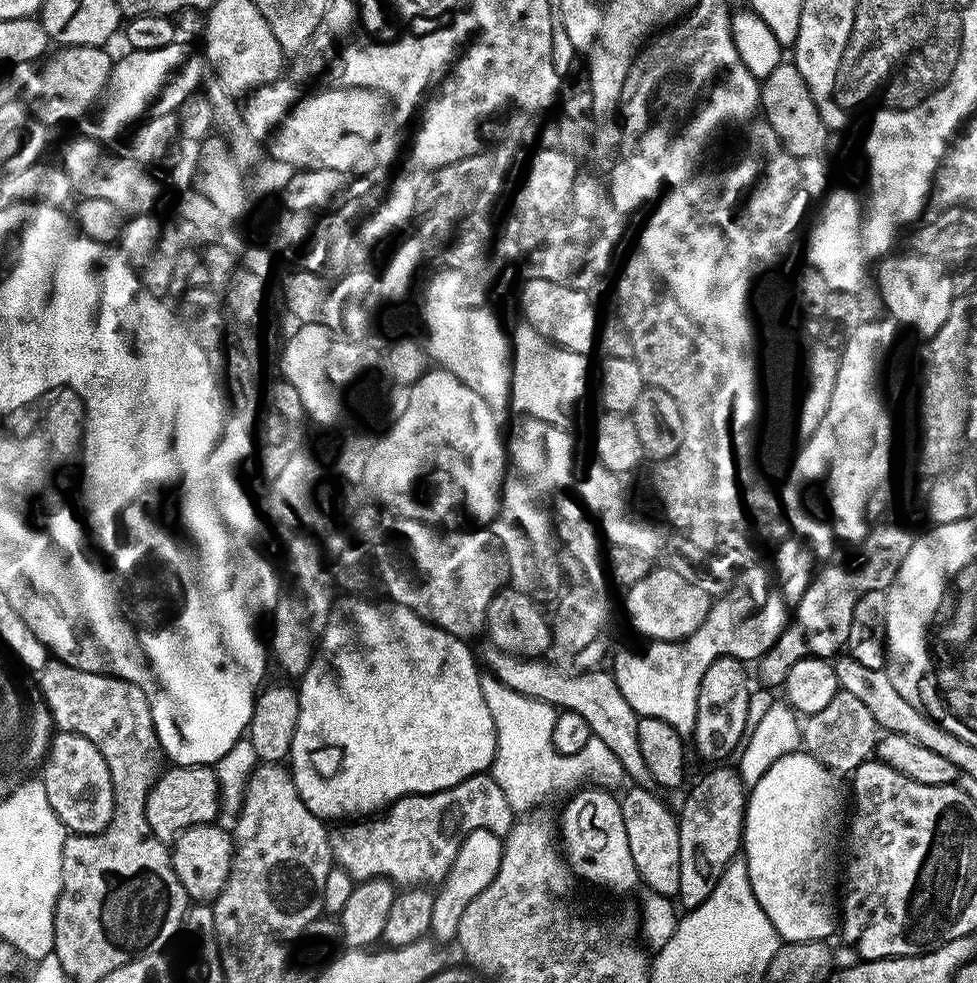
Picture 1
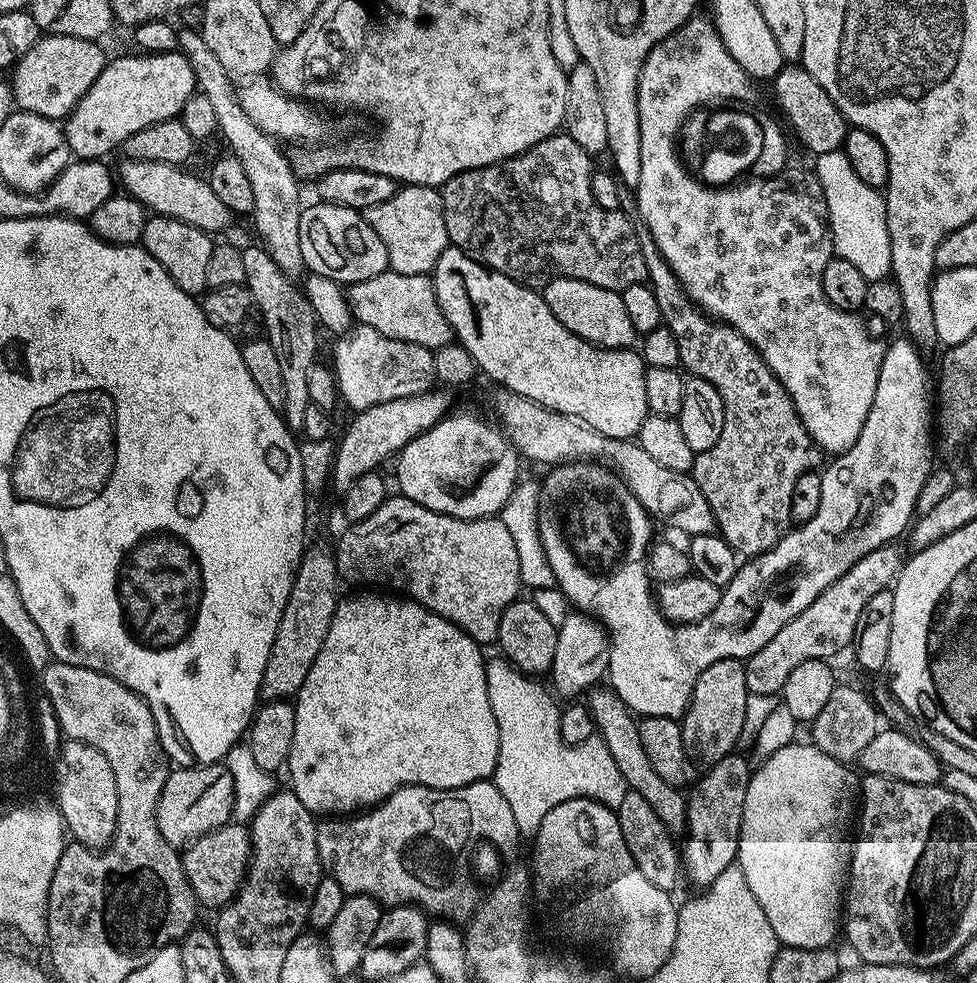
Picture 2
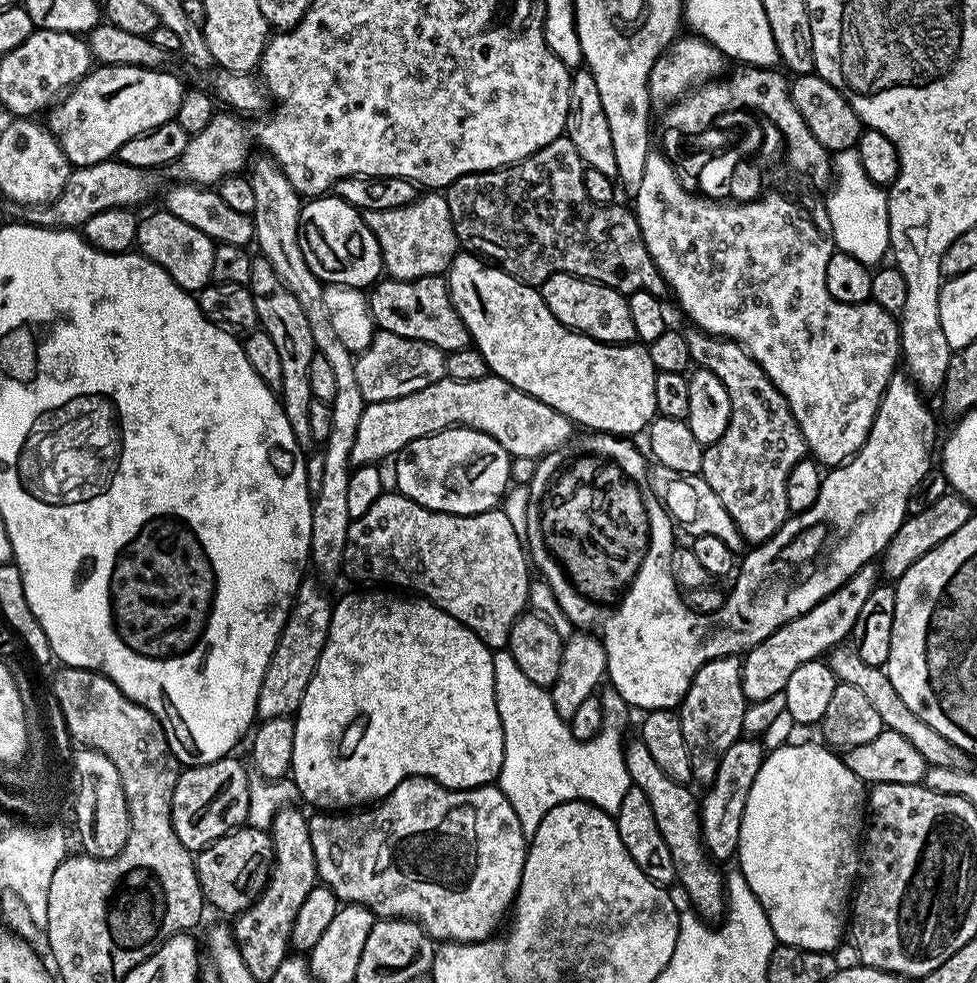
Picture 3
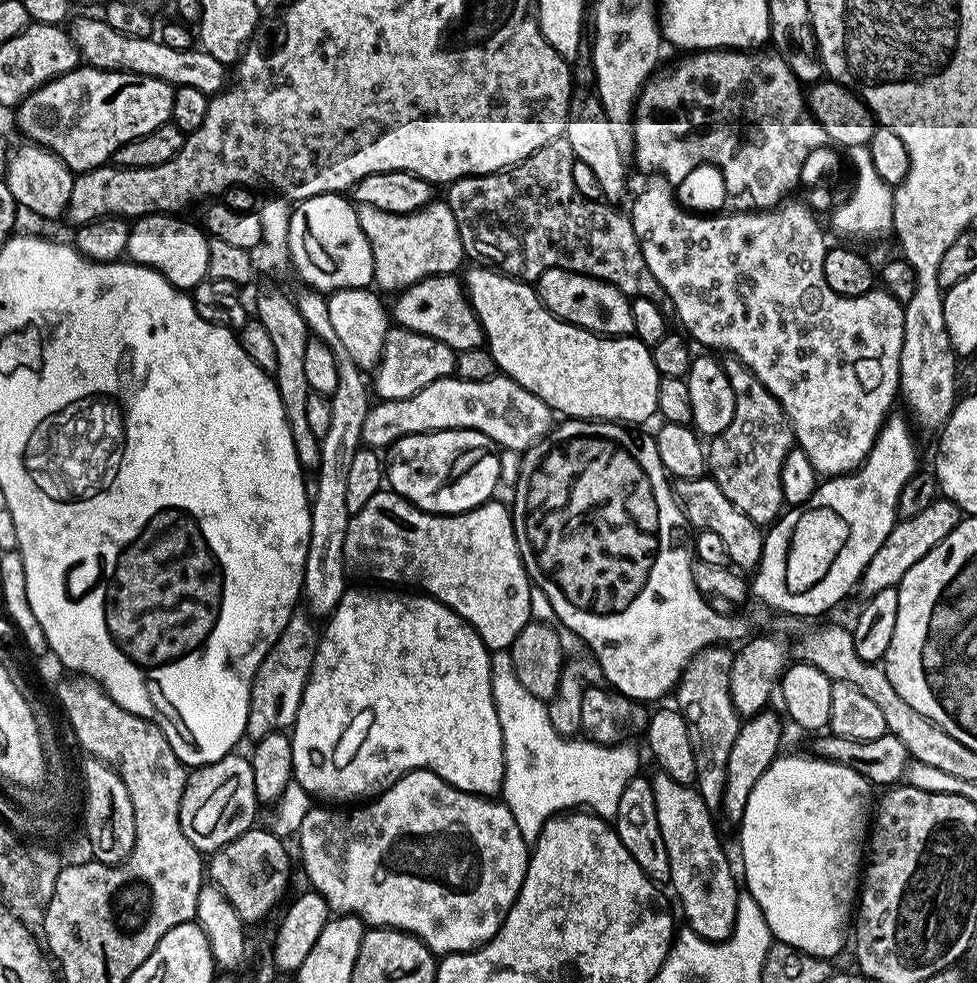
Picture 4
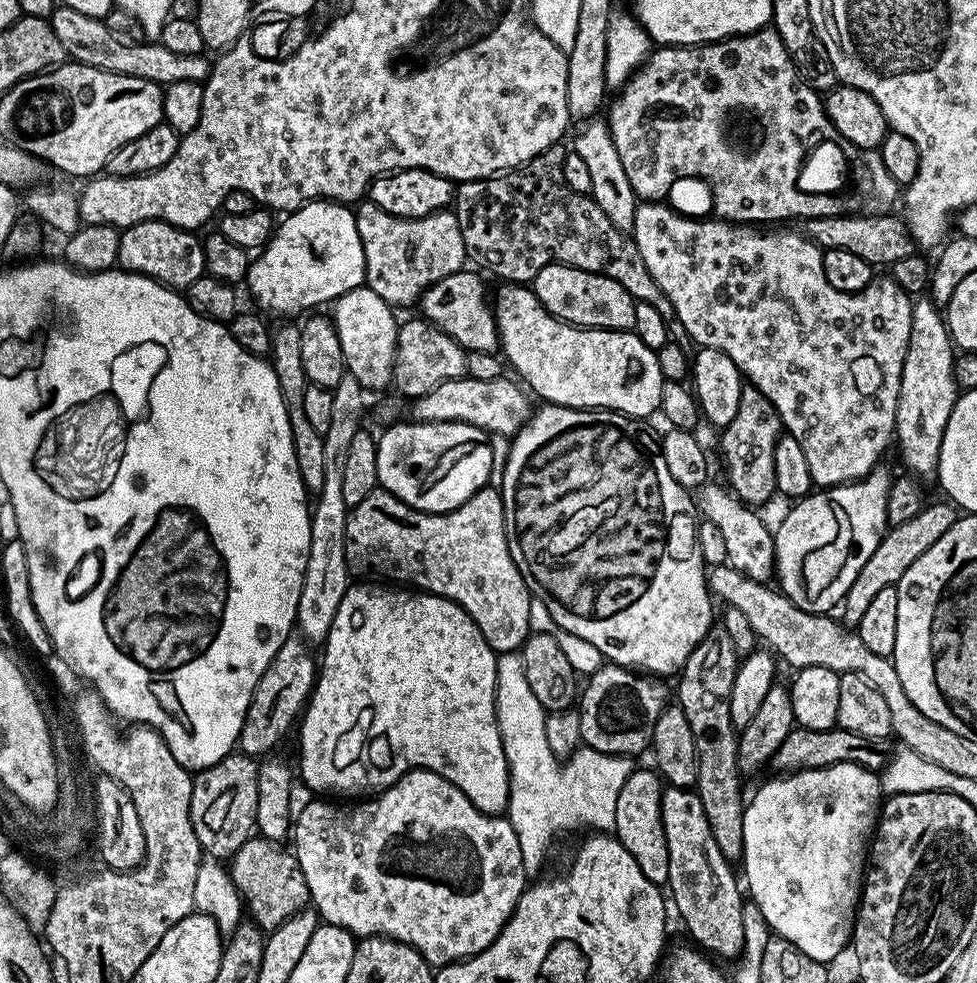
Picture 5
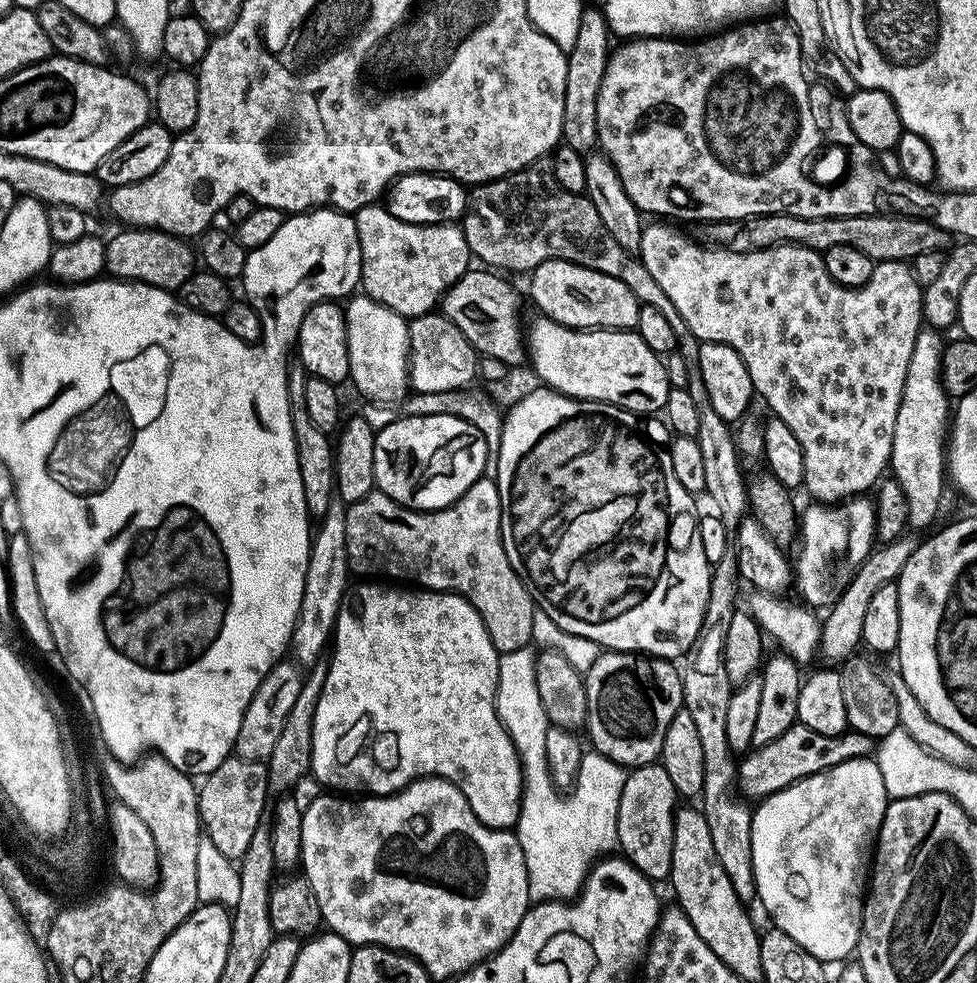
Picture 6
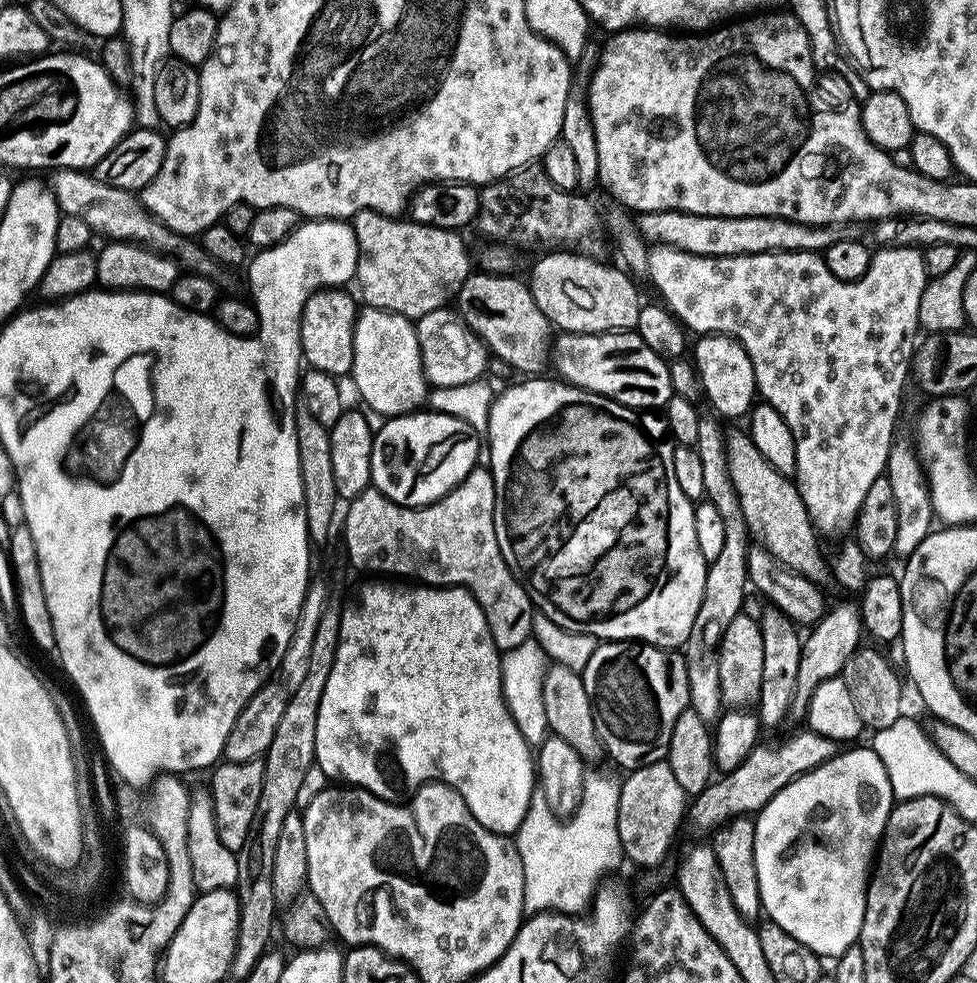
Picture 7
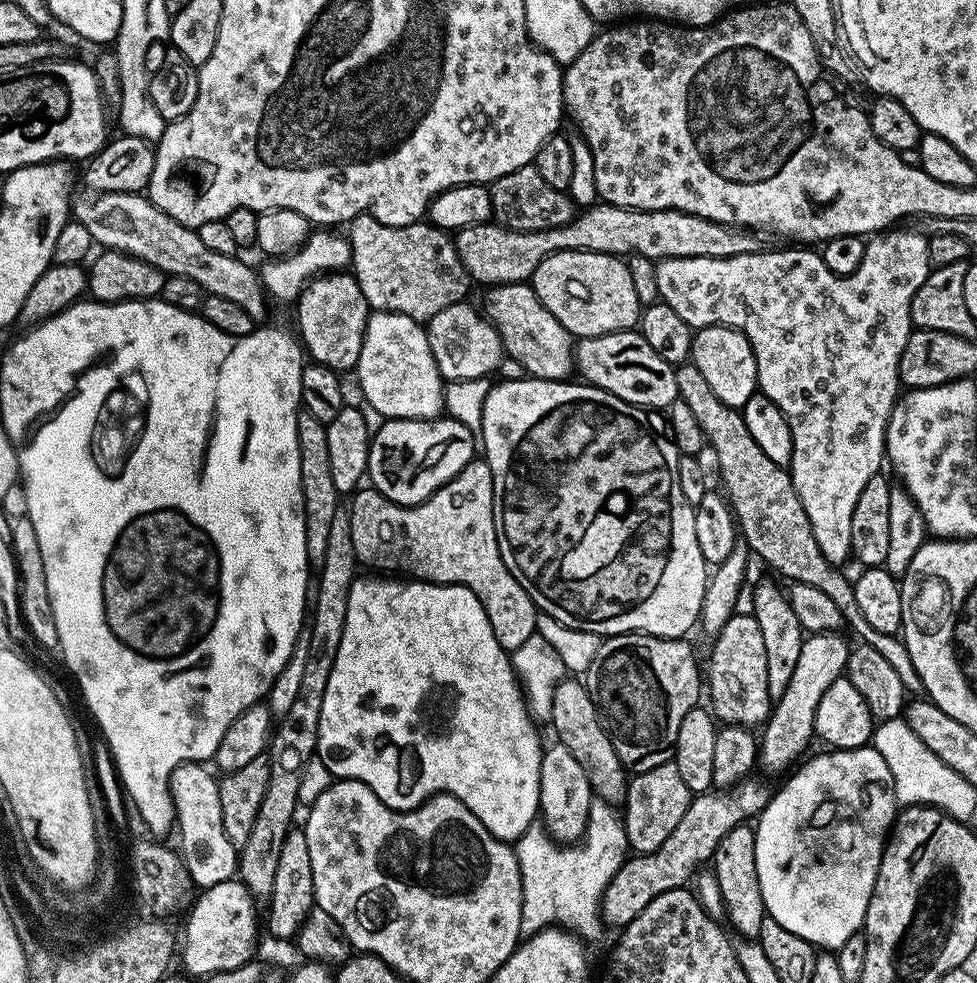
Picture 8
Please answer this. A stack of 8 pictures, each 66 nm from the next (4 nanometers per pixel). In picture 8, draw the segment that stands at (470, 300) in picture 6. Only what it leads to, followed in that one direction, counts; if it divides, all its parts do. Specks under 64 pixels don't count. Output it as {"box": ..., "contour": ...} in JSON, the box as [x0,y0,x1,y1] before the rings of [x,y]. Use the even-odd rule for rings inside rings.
{"box":[478,283,574,381],"contour":[[[531,283],[522,284],[493,284],[483,289],[484,297],[478,303],[479,311],[485,320],[495,328],[496,333],[500,335],[500,340],[504,344],[504,350],[507,356],[522,362],[525,373],[529,377],[538,380],[562,380],[567,381],[568,375],[574,372],[574,337],[572,333],[542,306],[538,294],[533,290]]]}

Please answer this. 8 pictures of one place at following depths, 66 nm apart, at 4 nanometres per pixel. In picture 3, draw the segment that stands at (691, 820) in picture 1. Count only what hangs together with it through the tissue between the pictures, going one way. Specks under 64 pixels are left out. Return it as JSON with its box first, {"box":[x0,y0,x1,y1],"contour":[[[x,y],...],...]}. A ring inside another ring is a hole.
{"box":[699,738,766,862],"contour":[[[741,738],[730,746],[730,750],[726,750],[726,754],[722,754],[722,762],[718,762],[718,774],[714,774],[705,791],[708,793],[699,801],[702,842],[713,861],[721,862],[737,855],[746,798],[750,798],[750,786],[754,786],[754,778],[758,778],[765,755],[766,749],[759,739]]]}

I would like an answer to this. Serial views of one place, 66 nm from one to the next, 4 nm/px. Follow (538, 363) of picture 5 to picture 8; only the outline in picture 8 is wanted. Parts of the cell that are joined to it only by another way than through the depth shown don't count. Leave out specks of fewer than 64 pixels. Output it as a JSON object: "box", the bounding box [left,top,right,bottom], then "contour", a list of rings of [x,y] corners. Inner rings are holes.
{"box":[574,331,676,410],"contour":[[[639,331],[611,332],[605,336],[586,336],[574,344],[574,368],[593,388],[601,388],[637,408],[667,410],[676,399],[676,368],[658,354]]]}

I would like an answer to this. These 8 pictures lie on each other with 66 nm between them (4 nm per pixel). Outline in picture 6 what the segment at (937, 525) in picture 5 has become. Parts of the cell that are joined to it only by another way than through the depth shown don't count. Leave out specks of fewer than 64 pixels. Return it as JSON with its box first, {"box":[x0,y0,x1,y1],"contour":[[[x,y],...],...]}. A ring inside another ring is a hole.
{"box":[819,535,917,662],"contour":[[[911,535],[899,536],[891,540],[889,544],[880,544],[873,547],[868,557],[860,563],[851,582],[842,590],[842,594],[836,597],[834,603],[827,609],[828,617],[822,620],[819,655],[824,655],[828,660],[843,662],[862,644],[862,618],[866,618],[866,610],[870,598],[882,586],[893,583],[899,577],[900,571],[906,566],[910,554],[916,549],[917,541],[911,540]],[[857,647],[857,648],[856,648]]]}

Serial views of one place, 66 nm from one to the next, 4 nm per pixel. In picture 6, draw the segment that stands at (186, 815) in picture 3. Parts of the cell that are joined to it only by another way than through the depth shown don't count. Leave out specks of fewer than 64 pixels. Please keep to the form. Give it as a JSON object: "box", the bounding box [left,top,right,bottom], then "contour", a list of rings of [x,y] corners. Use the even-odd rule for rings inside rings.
{"box":[198,755,270,861],"contour":[[[231,755],[221,762],[212,773],[203,777],[198,788],[200,798],[200,826],[203,835],[230,861],[239,861],[246,850],[248,839],[261,825],[260,814],[264,810],[264,798],[270,794],[268,769],[261,761],[243,760]]]}

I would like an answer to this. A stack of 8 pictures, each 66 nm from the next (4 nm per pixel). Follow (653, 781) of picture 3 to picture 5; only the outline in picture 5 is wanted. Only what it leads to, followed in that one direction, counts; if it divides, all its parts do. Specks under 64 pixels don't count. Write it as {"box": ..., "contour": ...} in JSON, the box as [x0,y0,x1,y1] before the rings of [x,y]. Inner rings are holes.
{"box":[662,787,746,957],"contour":[[[665,787],[662,794],[662,830],[666,834],[666,850],[670,854],[670,874],[666,888],[671,903],[672,900],[676,903],[676,912],[685,930],[692,935],[691,943],[713,957],[739,957],[744,951],[746,900],[741,885],[740,888],[736,885],[733,865],[722,854],[722,850],[718,850],[714,834],[710,834],[706,809],[695,790]]]}

